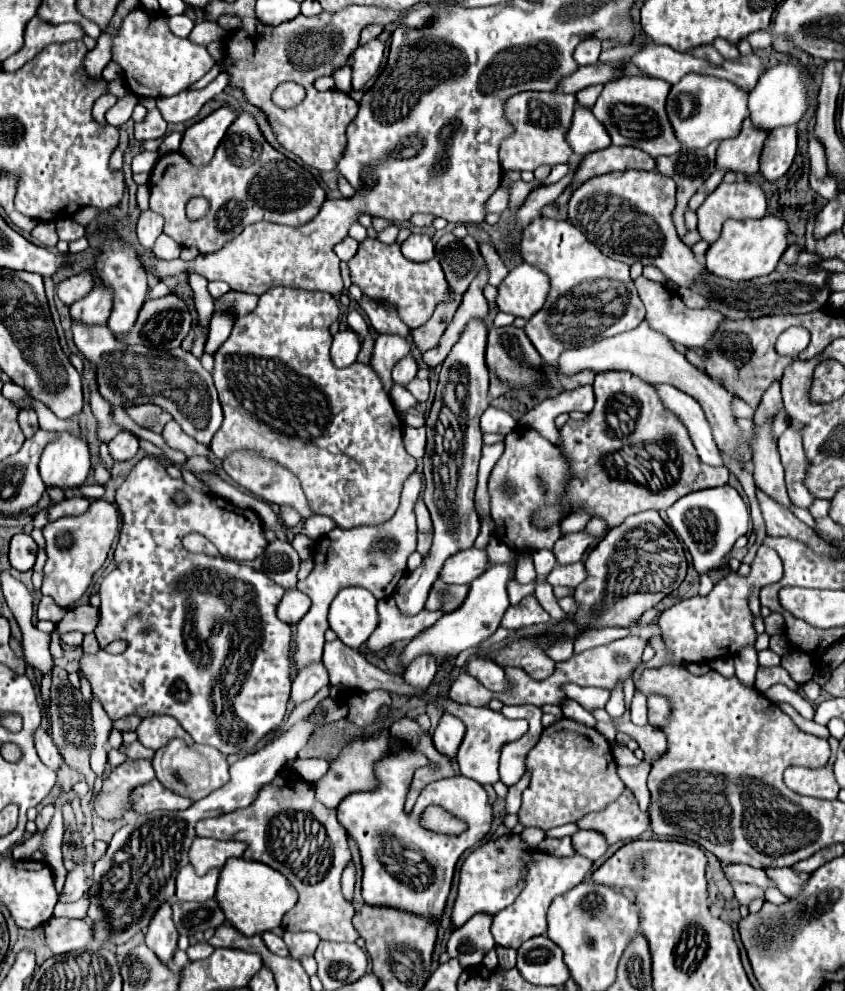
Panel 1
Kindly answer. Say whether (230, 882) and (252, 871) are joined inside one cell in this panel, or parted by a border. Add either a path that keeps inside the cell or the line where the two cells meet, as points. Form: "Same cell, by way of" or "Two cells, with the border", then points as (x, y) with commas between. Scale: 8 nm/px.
Same cell, by way of (242, 879)

